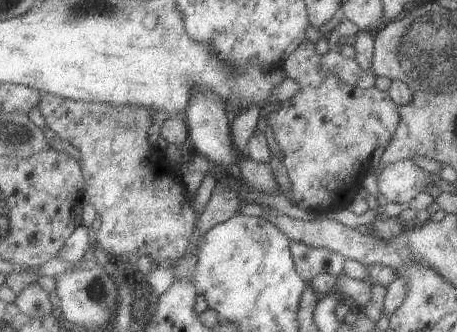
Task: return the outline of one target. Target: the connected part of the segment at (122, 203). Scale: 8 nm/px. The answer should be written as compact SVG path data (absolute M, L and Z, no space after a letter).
M44 92L39 109L50 128L60 138L76 146L83 155L88 184L86 198L103 220L100 230L95 234L97 244L115 258L125 258L134 253L141 257L151 255L158 264L163 265L183 261L193 245L199 214L195 213L195 205L191 201L193 196L183 183L183 174L168 159L167 151L153 146L149 141L149 129L153 127L153 115L156 112L144 106L138 109L107 103L95 104Z

